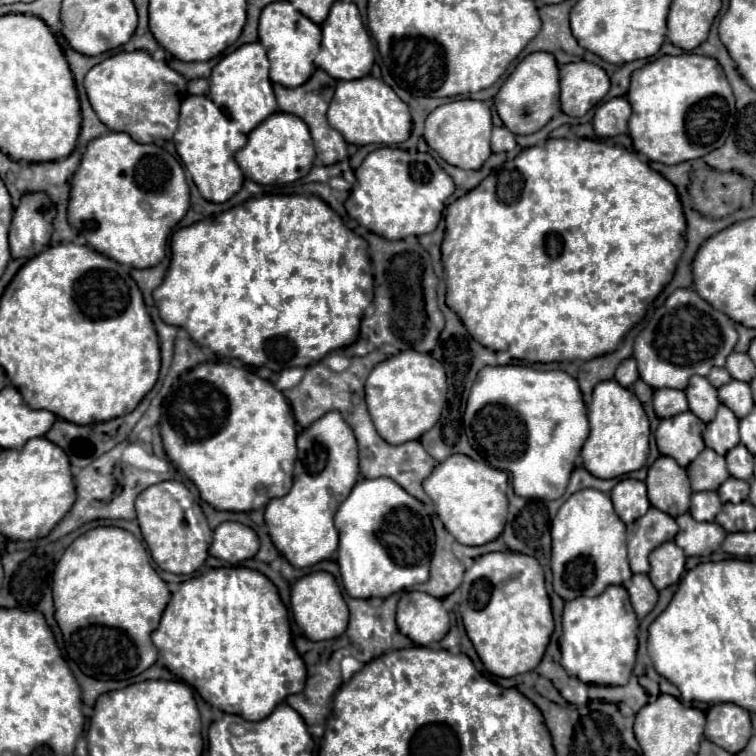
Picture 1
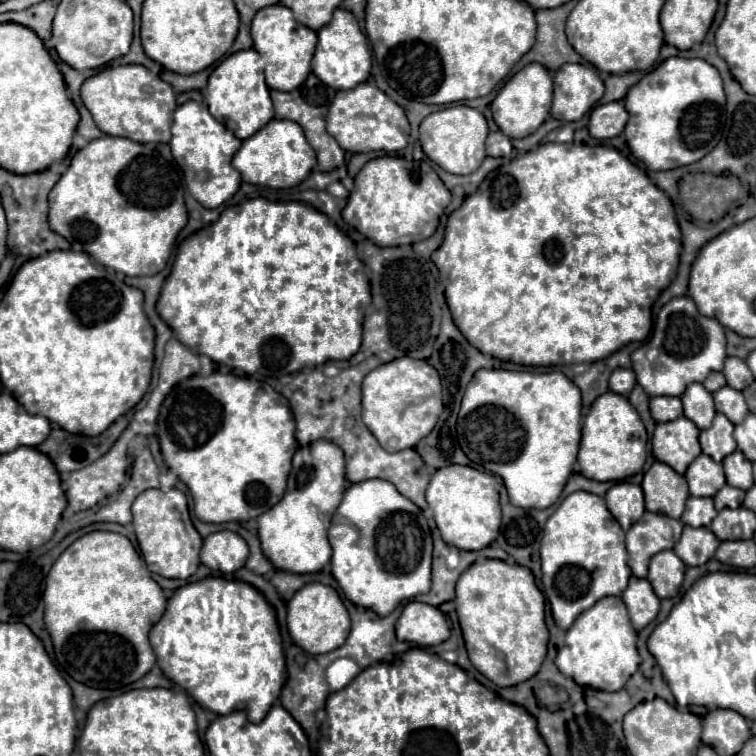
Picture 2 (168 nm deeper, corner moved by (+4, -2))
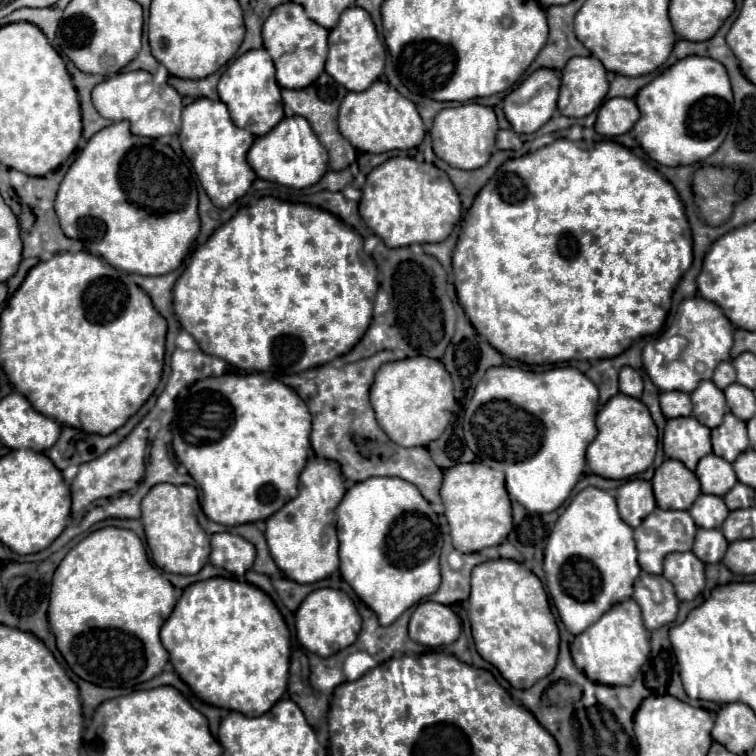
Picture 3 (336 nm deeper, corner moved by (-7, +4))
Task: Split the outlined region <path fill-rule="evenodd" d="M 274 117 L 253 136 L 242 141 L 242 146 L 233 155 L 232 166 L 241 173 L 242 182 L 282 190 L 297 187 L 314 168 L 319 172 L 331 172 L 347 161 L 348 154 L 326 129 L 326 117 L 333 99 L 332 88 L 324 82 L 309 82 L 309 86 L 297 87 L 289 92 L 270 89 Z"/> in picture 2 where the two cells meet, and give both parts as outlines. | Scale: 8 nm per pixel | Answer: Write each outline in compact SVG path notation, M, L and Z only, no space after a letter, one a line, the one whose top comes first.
M309 82L309 86L302 85L289 92L270 89L270 97L274 107L274 118L291 120L301 126L305 138L315 151L317 158L315 168L319 172L331 172L346 163L348 154L326 129L327 111L333 99L332 88L326 86L324 82Z
M273 117L266 126L242 141L242 146L233 155L232 166L241 173L242 182L282 190L297 187L316 167L317 158L315 157L315 151L311 148L301 126L297 122Z

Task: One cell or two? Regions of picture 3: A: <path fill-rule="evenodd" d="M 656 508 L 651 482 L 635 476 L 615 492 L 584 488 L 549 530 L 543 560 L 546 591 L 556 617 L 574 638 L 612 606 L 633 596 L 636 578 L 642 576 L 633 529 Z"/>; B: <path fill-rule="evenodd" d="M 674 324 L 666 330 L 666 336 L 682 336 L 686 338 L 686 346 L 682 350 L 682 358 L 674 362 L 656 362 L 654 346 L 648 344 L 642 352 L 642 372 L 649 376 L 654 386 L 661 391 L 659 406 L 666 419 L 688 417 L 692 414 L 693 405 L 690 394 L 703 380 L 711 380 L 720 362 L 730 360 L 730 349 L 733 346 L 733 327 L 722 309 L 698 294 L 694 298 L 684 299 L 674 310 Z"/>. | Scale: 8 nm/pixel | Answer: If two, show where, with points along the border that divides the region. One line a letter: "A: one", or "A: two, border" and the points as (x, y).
A: two, border (614, 492), (617, 511), (632, 529)
B: two, border (661, 392), (676, 390), (684, 391), (689, 395)

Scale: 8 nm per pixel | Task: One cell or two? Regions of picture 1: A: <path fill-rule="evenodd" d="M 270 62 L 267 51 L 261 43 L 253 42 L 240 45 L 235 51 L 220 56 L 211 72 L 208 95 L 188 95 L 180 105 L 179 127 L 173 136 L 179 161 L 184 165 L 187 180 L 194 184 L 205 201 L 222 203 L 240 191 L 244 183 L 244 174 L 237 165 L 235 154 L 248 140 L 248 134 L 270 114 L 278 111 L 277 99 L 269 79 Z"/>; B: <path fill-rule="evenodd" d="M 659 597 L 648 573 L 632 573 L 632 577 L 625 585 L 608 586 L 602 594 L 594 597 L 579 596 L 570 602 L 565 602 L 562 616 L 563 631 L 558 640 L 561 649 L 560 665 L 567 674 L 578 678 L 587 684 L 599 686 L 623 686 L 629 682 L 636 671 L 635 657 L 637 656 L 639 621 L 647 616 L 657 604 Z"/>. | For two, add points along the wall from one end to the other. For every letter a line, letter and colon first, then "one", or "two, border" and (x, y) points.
A: two, border (208, 95), (231, 122), (247, 135)
B: two, border (625, 585), (632, 610), (638, 621)

